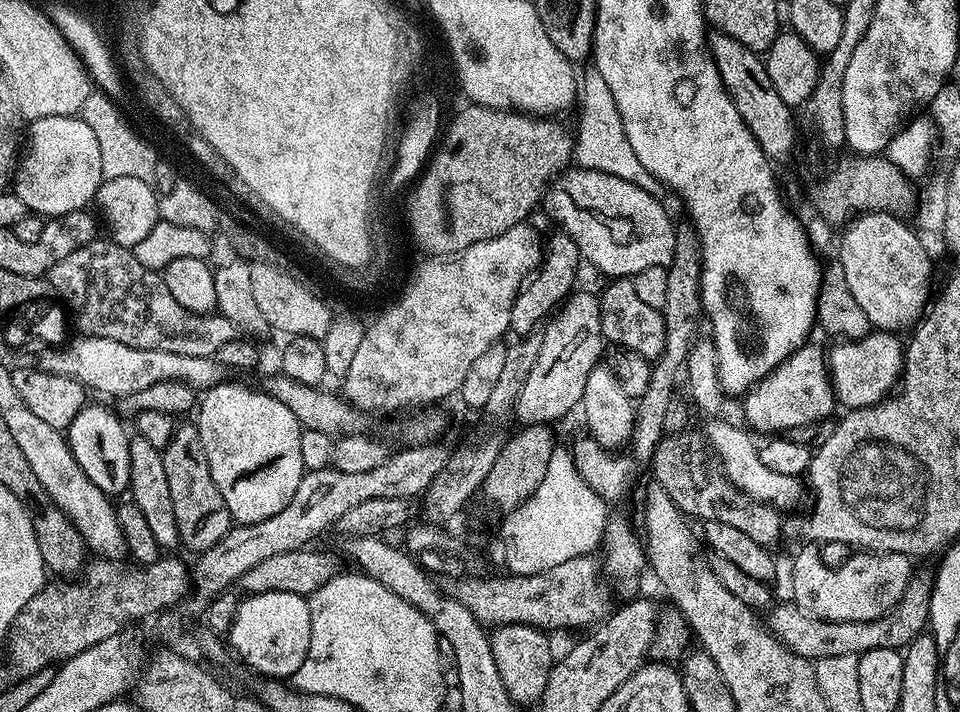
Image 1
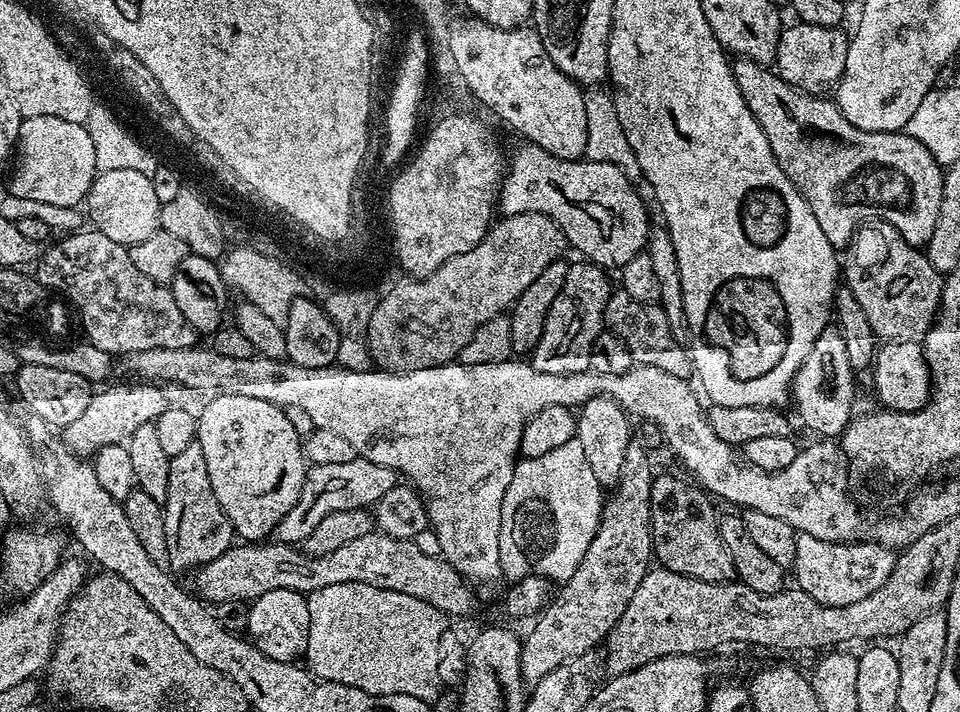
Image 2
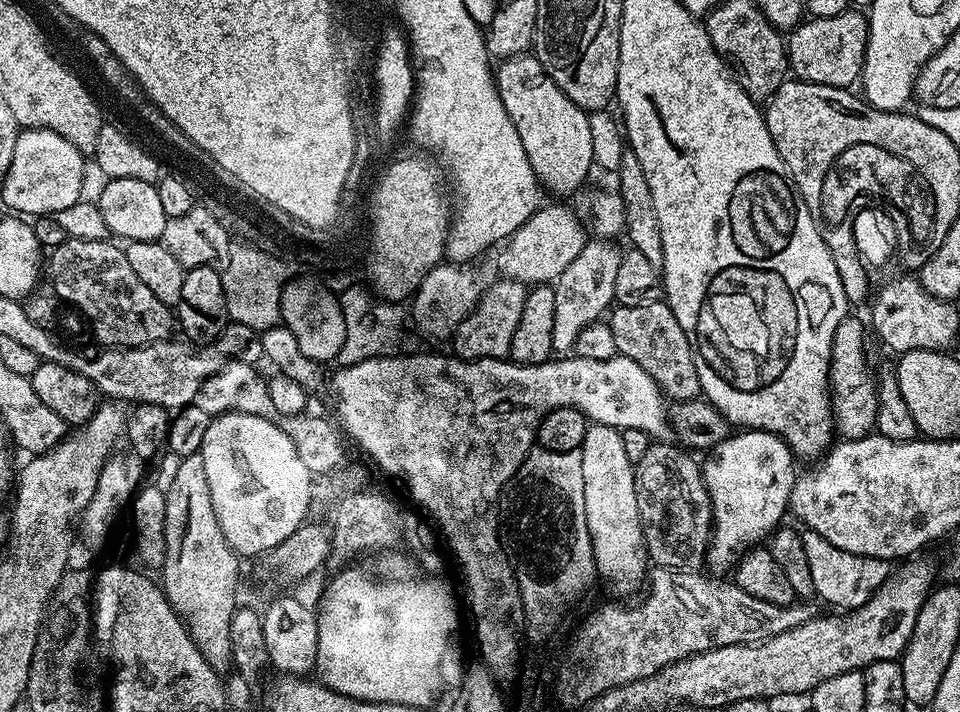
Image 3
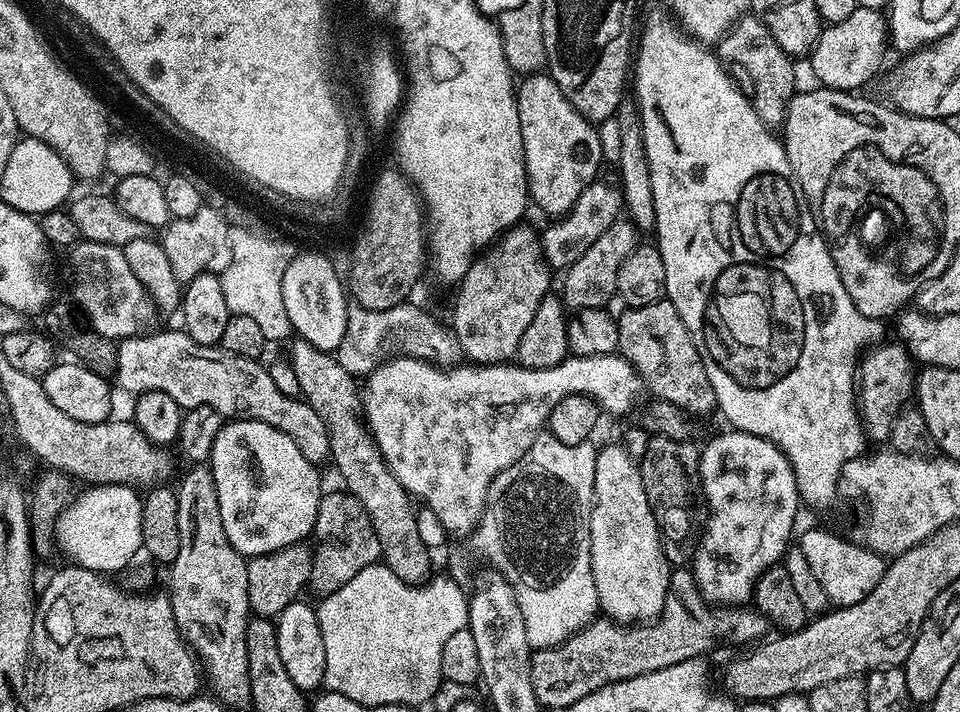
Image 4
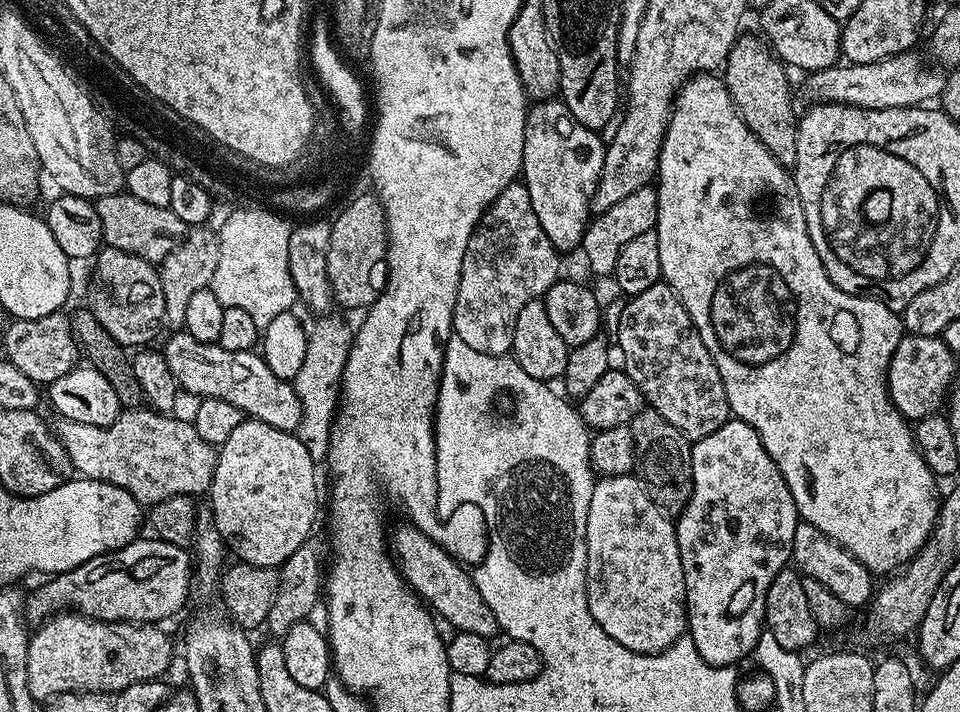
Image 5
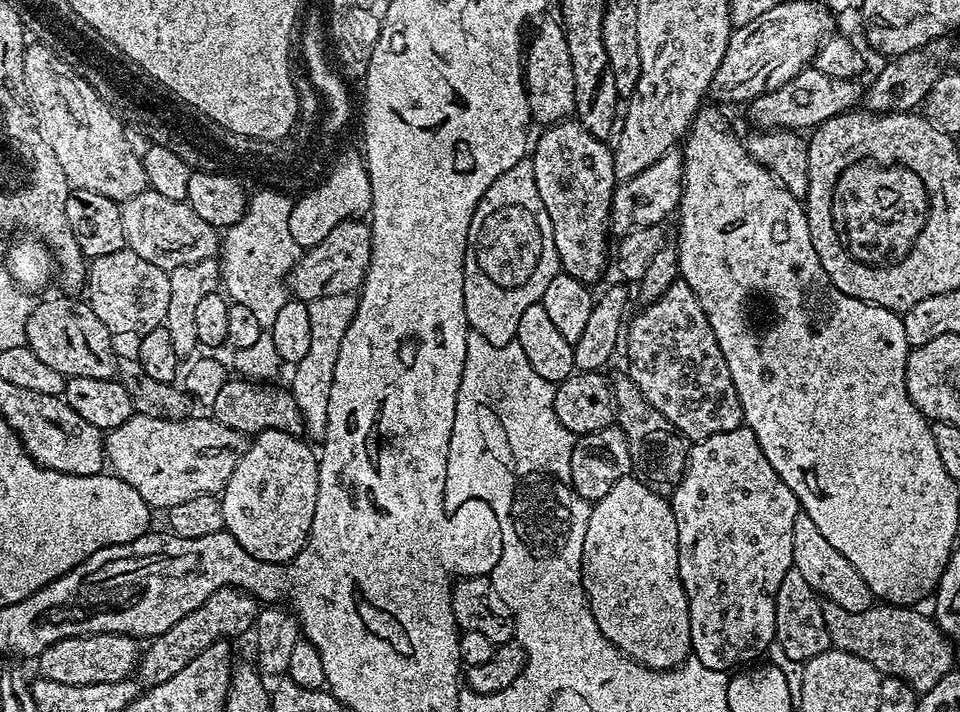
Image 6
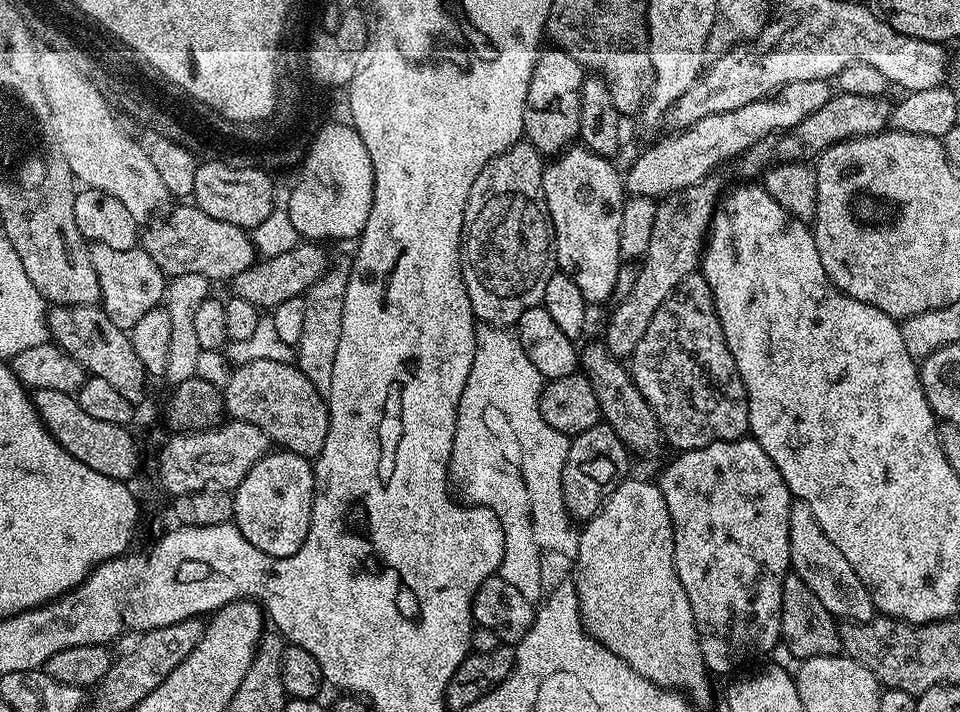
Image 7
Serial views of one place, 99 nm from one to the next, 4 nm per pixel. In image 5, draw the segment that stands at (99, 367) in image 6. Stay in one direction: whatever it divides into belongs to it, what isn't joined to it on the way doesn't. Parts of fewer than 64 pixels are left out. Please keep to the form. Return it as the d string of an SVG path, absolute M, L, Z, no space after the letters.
M59 311L33 320L17 319L4 332L3 355L39 386L47 386L62 378L62 374L77 367L81 359L81 341L76 341L72 324L64 315Z

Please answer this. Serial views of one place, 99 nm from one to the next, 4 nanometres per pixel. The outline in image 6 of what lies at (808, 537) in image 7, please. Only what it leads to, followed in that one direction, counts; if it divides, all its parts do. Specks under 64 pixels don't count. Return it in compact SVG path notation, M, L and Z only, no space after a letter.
M803 510L797 511L794 518L792 537L792 566L798 570L798 574L802 574L802 578L806 578L806 582L810 582L817 596L838 602L838 606L842 606L842 610L847 612L861 612L873 607L874 597L862 574L858 574L858 570L854 570L854 566L850 566L850 562L846 562L846 558L842 558L842 554L838 554L838 550L834 550L830 542L826 542L824 535L818 534L818 526L814 526L813 520Z

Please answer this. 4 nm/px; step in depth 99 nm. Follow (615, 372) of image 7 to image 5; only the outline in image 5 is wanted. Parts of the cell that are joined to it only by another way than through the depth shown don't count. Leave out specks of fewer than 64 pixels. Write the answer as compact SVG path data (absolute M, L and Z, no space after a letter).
M645 407L633 418L630 425L634 438L636 456L635 475L650 494L652 501L669 517L679 517L690 502L690 494L694 486L692 477L692 444L683 432L679 432L662 414L650 407Z

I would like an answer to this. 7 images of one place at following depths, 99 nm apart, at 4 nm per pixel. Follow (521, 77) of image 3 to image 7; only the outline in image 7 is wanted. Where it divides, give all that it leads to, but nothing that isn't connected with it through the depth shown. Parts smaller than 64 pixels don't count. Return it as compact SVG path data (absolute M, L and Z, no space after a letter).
M583 146L564 149L544 169L542 190L552 219L554 247L559 271L578 282L585 300L604 300L615 293L622 263L618 234L622 230L622 210L626 189L622 172L607 156L594 154Z

